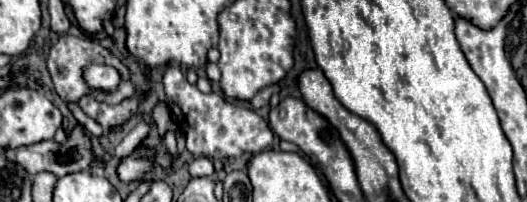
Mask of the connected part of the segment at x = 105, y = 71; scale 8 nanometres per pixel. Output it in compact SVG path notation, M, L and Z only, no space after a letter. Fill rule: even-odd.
M89 64L83 70L83 78L89 88L101 90L101 92L115 92L121 82L119 72L107 64Z

